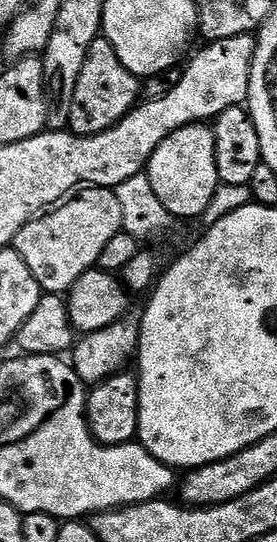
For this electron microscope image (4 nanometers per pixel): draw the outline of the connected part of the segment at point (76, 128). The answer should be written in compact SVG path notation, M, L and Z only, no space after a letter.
M98 38L91 42L91 50L87 50L87 58L83 62L83 71L79 74L79 83L75 86L75 94L71 98L71 118L68 131L74 136L94 136L113 128L129 112L137 107L143 96L142 81L131 74L119 62L119 54L115 54L109 41Z

